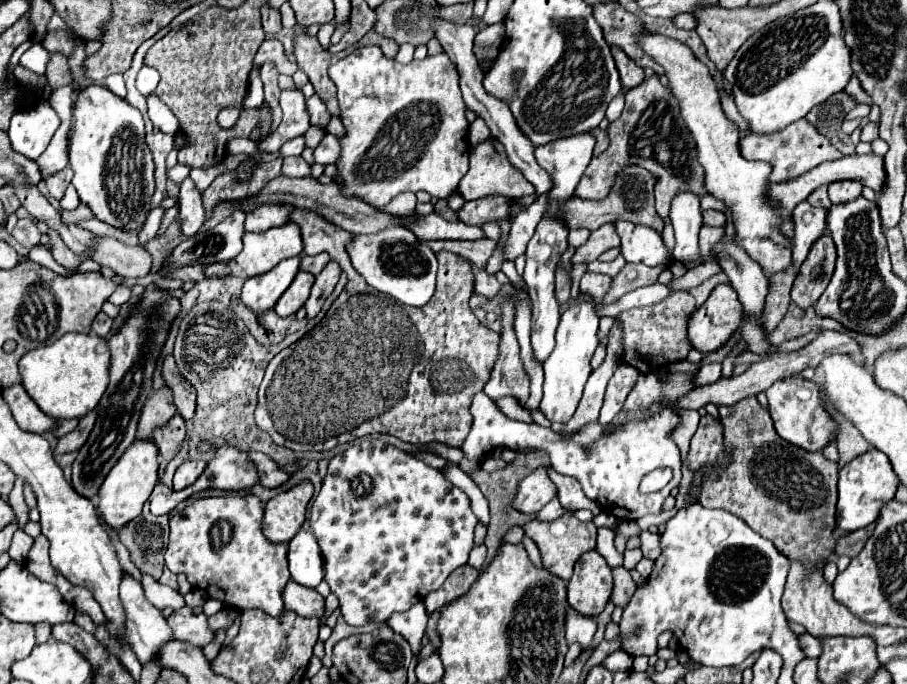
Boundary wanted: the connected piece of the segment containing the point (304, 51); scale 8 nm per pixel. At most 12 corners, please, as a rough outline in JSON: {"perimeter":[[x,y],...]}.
{"perimeter":[[295,25],[295,57],[329,113],[339,117],[339,103],[327,67],[369,45],[371,33],[356,45],[329,53]]}

